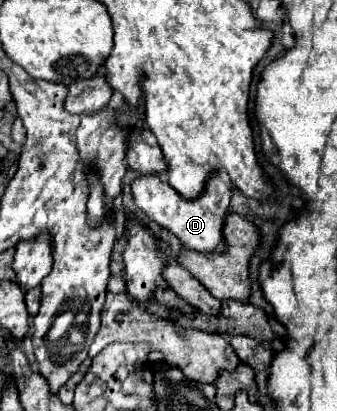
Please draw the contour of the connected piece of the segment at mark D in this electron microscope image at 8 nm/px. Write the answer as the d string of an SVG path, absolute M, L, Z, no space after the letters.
M140 174L132 182L132 194L134 194L136 206L152 222L170 230L190 250L198 250L198 252L224 250L222 224L224 224L224 216L226 216L228 204L230 204L230 188L222 182L222 178L218 174L212 174L206 180L206 186L204 186L202 194L192 198L192 200L180 196L170 184L162 182L160 176L144 176L144 174Z

